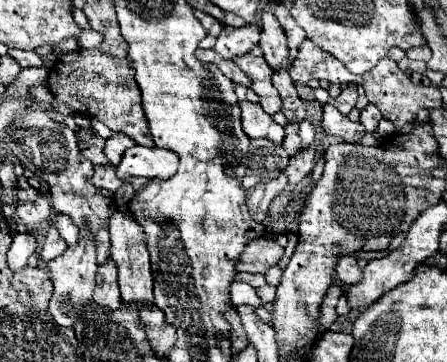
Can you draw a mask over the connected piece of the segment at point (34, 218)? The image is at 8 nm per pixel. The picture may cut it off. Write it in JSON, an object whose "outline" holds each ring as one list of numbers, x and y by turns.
{"outline":[[40,196,40,198,34,200,34,202,30,202,30,200,22,202,22,200,20,200,20,202,16,204,16,214,18,214,18,218,20,218,24,224,36,226,36,224,48,220,48,216,52,214,52,206,50,206,50,200,48,200,46,196]]}

